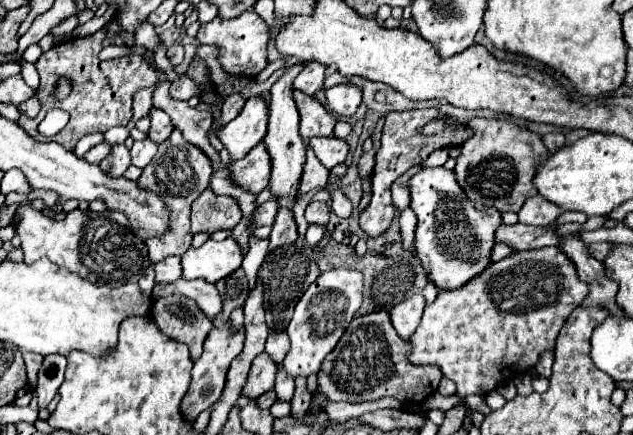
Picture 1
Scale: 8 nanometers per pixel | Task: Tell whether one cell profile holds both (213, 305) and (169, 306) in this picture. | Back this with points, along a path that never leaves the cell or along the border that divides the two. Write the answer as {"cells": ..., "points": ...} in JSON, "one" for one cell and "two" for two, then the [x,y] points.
{"cells":"two","points":[[154,300],[171,295],[184,295],[192,299],[201,308],[201,311],[211,319]]}

